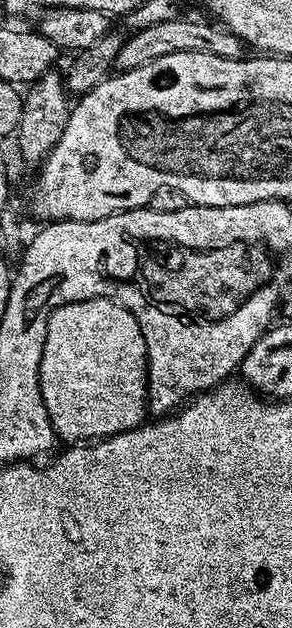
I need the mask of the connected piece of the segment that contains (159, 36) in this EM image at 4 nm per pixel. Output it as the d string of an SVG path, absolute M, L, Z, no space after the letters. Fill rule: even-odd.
M177 18L172 21L158 22L139 32L129 33L126 41L120 47L113 67L118 72L127 72L136 70L140 66L148 66L148 62L156 62L156 58L164 58L164 54L180 54L181 52L203 52L204 54L216 54L220 58L243 59L242 39L236 34L232 34L232 30L228 30L210 18L205 18L206 20L184 19Z

